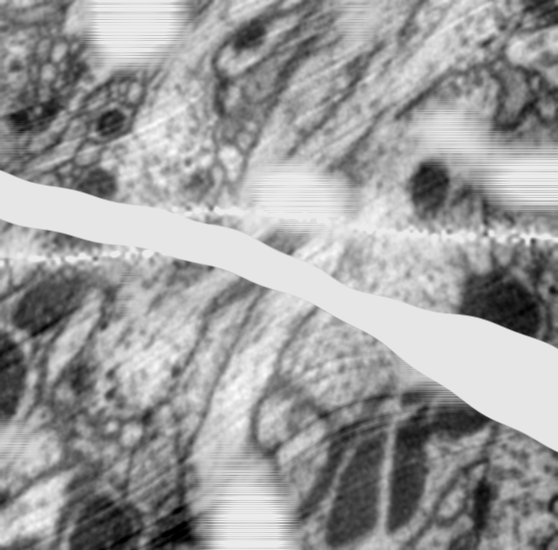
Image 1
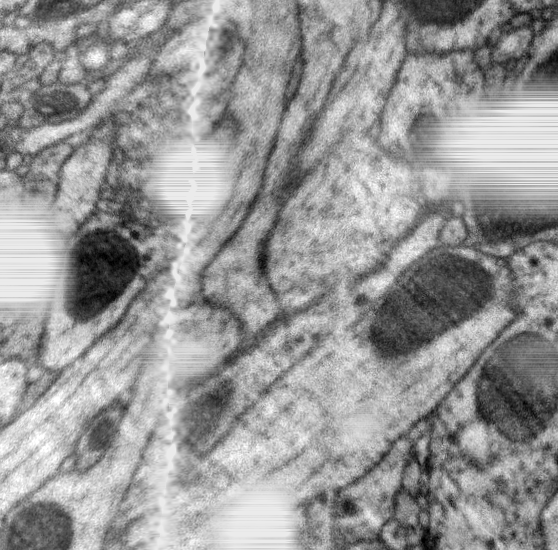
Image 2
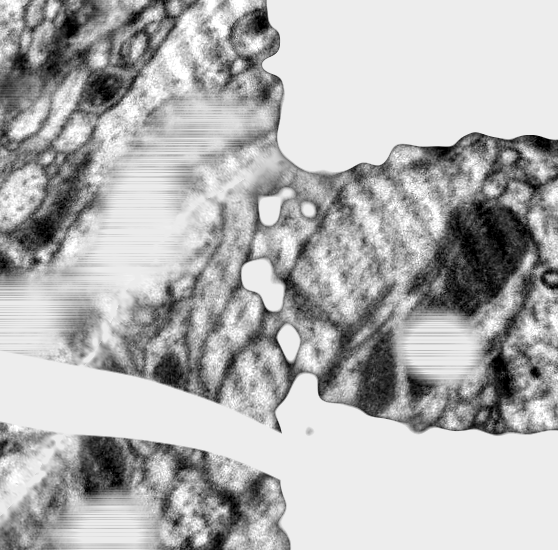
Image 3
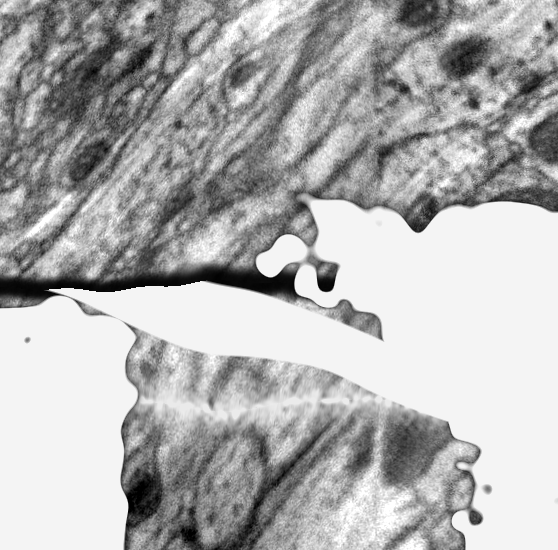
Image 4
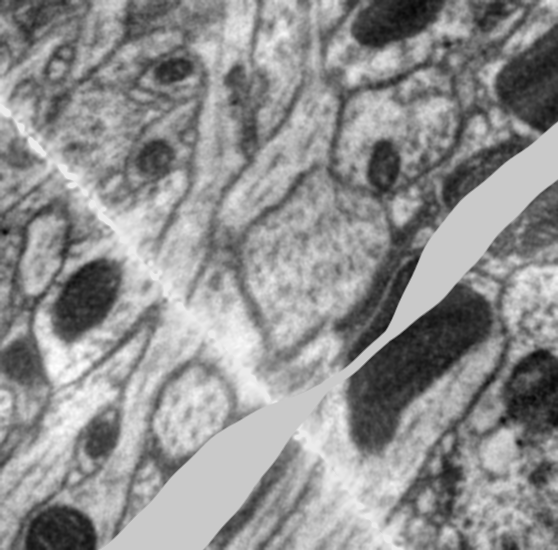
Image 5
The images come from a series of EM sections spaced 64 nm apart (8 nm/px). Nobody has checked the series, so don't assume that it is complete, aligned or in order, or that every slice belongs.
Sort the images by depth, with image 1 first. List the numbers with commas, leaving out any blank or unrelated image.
1, 3, 4, 5, 2

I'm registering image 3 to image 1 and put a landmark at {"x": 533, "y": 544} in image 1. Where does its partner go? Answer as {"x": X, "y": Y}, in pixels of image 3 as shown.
{"x": 553, "y": 410}

